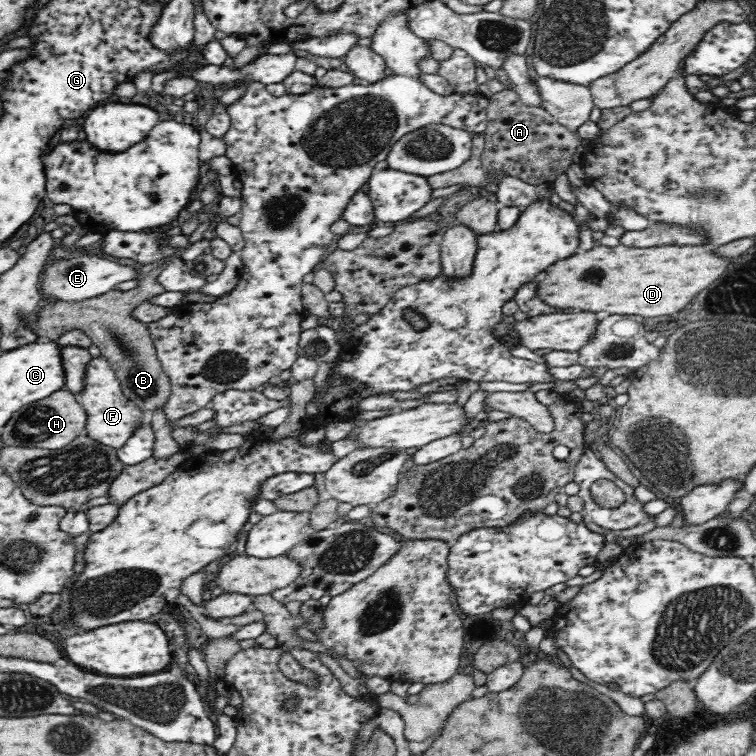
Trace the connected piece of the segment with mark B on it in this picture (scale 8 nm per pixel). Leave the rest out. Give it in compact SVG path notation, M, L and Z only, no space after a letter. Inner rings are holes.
M161 267L153 268L144 278L138 281L138 286L127 292L119 292L114 289L96 297L88 298L80 302L53 302L39 314L38 320L30 327L42 337L42 339L56 342L60 333L68 329L80 329L91 338L110 363L120 383L123 395L136 408L144 414L150 415L156 409L164 409L168 404L171 394L171 382L164 372L156 349L149 337L146 324L138 322L130 316L130 311L150 296L164 293L167 288L158 281Z

